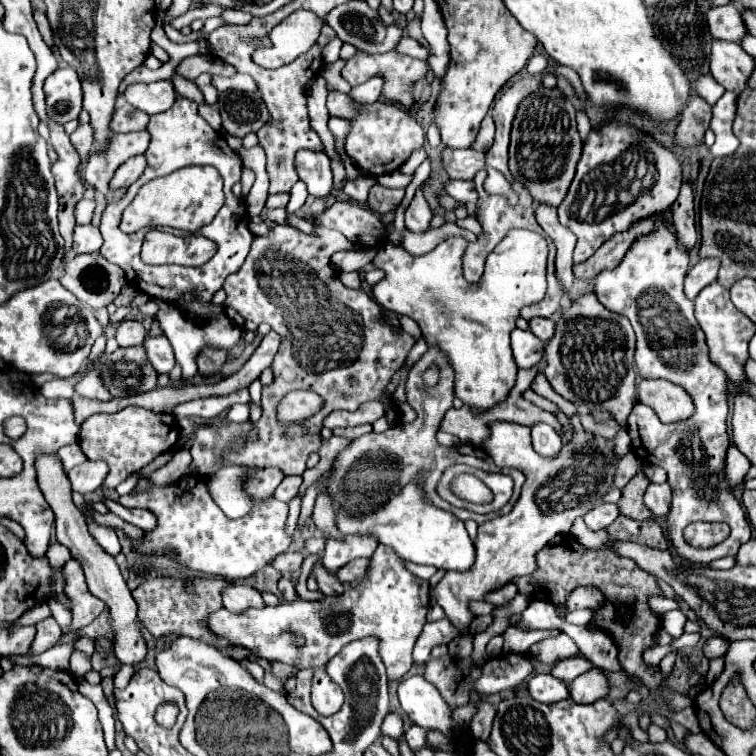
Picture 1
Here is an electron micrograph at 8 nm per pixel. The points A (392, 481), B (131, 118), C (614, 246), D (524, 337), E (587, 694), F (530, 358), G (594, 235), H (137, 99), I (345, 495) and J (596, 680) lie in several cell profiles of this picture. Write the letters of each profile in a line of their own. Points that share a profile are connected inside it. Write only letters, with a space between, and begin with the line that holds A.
A I
B
C
D F
E J
G
H

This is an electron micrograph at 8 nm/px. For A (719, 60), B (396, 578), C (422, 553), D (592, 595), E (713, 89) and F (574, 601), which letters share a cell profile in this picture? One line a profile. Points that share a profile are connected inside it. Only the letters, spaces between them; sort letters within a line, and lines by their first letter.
A
B
C
D F
E

